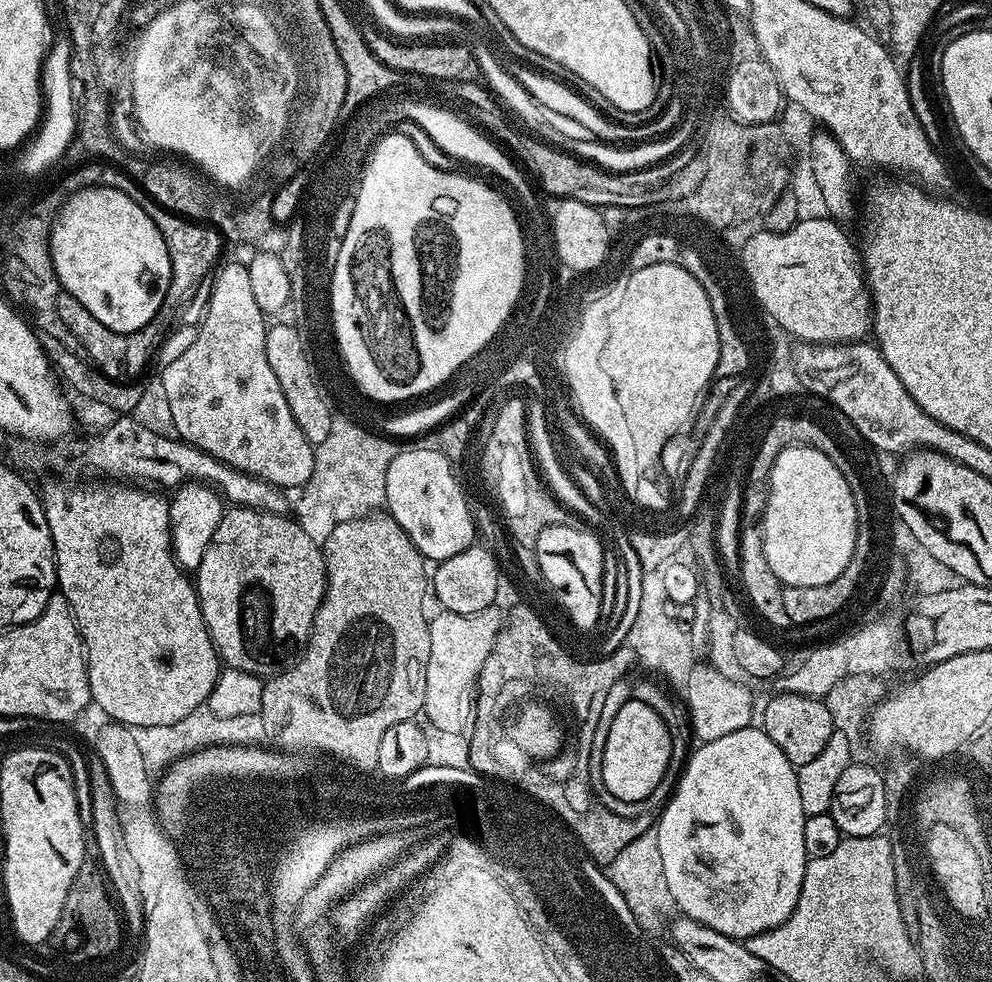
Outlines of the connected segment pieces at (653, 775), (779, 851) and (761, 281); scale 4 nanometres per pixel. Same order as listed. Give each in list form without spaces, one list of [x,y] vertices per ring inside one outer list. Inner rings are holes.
[[[631,698],[615,715],[605,738],[605,748],[598,756],[599,783],[600,780],[604,783],[605,790],[614,799],[632,806],[639,805],[655,793],[670,762],[672,746],[666,722],[651,703]]]
[[[760,726],[734,730],[734,734],[726,734],[726,738],[705,740],[699,747],[689,755],[674,791],[663,805],[665,808],[660,821],[655,821],[654,824],[658,832],[658,849],[661,855],[661,868],[658,872],[669,887],[675,907],[683,915],[710,926],[710,930],[718,930],[718,934],[733,936],[735,940],[743,942],[750,936],[768,932],[786,922],[786,918],[794,914],[794,906],[798,906],[798,894],[802,894],[802,878],[806,874],[809,859],[802,839],[805,814],[802,810],[801,795],[798,794],[797,769],[786,758],[786,754],[782,754],[782,750],[774,746],[772,739]]]
[[[823,215],[813,220],[797,219],[789,232],[758,232],[742,250],[742,270],[752,283],[752,292],[761,309],[775,317],[783,330],[800,342],[850,344],[865,339],[872,326],[872,294],[864,278],[861,253],[843,232],[841,225]]]

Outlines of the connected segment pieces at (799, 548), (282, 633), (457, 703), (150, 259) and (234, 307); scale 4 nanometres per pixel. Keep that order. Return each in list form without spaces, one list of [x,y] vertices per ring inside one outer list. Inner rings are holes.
[[[807,446],[784,448],[782,454],[778,454],[772,473],[768,475],[768,491],[762,511],[766,562],[770,562],[770,570],[774,570],[781,584],[789,589],[811,590],[814,586],[834,581],[846,570],[847,563],[856,555],[858,545],[858,539],[853,535],[856,507],[857,497],[853,496],[837,461]]]
[[[229,507],[224,513],[222,522],[218,522],[218,530],[214,530],[214,538],[210,538],[210,546],[206,546],[202,566],[198,566],[194,573],[196,596],[200,599],[200,613],[208,627],[208,637],[210,637],[213,646],[216,648],[216,655],[220,657],[227,667],[248,671],[250,674],[261,678],[278,676],[299,660],[301,652],[304,651],[309,638],[312,637],[314,618],[318,614],[318,606],[322,602],[326,582],[328,581],[326,566],[324,565],[323,547],[317,540],[310,538],[310,534],[306,534],[306,530],[302,530],[302,526],[295,519],[290,518],[290,520],[287,520],[288,518],[284,514],[259,512],[253,508]]]
[[[493,607],[482,610],[481,612],[475,612],[474,614],[454,614],[453,612],[445,612],[443,610],[437,611],[437,616],[431,617],[428,629],[430,630],[430,662],[426,662],[426,698],[424,699],[424,707],[422,709],[423,715],[428,715],[430,723],[436,727],[437,733],[463,733],[465,729],[471,725],[474,719],[474,701],[477,697],[477,676],[479,671],[482,670],[482,664],[486,661],[487,655],[490,654],[492,643],[495,642],[496,636],[500,632],[500,616],[495,612]]]
[[[92,187],[69,195],[52,221],[48,244],[59,287],[78,298],[109,333],[137,332],[158,314],[172,281],[173,264],[158,227],[142,206],[122,190]]]
[[[228,262],[227,264],[216,276],[216,285],[213,286],[212,297],[208,300],[208,313],[205,314],[204,321],[200,324],[200,329],[194,332],[190,346],[186,346],[186,350],[184,353],[178,354],[178,358],[168,360],[165,363],[164,372],[161,371],[158,376],[166,388],[167,400],[170,401],[175,435],[179,439],[185,440],[187,444],[193,444],[198,450],[218,458],[223,464],[229,464],[232,468],[238,469],[239,472],[269,480],[271,484],[276,485],[278,488],[299,490],[304,487],[304,483],[314,474],[314,462],[316,461],[314,445],[308,441],[306,434],[302,434],[302,430],[286,402],[286,394],[282,394],[282,386],[278,386],[278,378],[274,378],[274,370],[270,370],[270,362],[266,358],[266,334],[268,333],[266,323],[264,324],[266,315],[259,308],[257,299],[254,298],[253,287],[250,286],[248,266],[238,265],[233,262]]]

